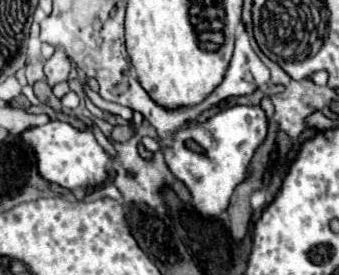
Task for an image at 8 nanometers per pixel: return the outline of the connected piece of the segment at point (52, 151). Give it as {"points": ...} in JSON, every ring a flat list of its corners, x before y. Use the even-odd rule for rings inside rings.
{"points":[[51,120,43,126,27,128,21,134,21,140,31,146,35,160,37,160,39,174,51,184,59,184,67,190,75,190,75,188,97,186,107,180,109,156,103,152,103,148,99,146,99,142,95,140,95,136,89,130,79,132,73,126,69,126,67,122]]}

